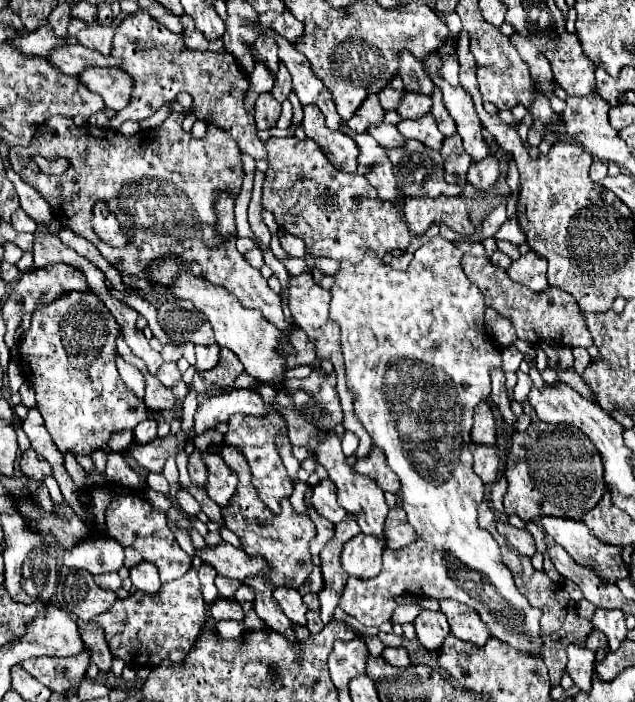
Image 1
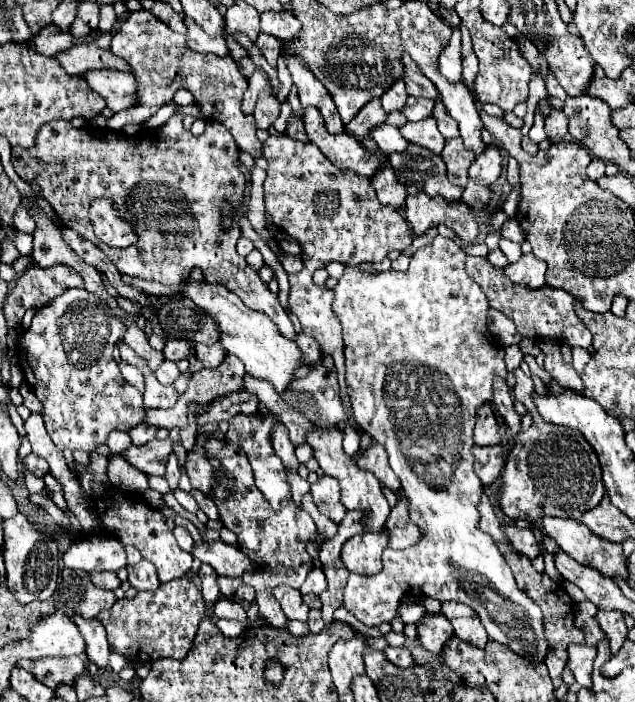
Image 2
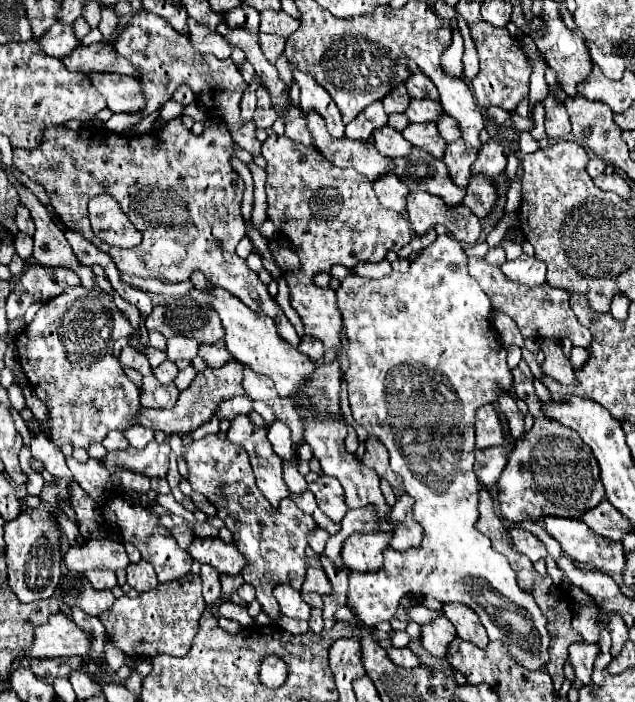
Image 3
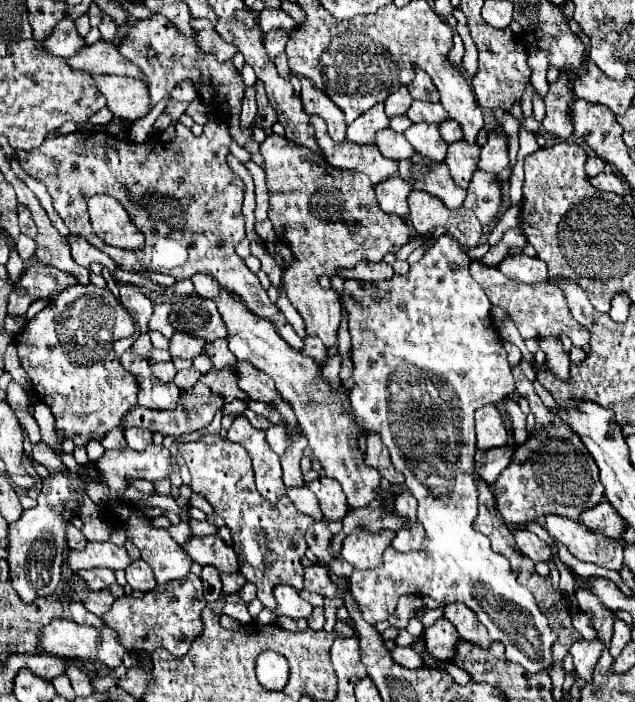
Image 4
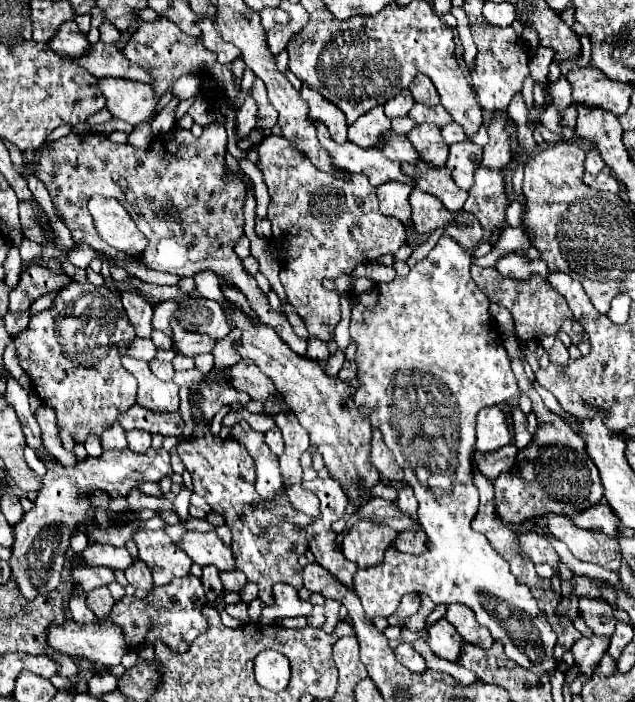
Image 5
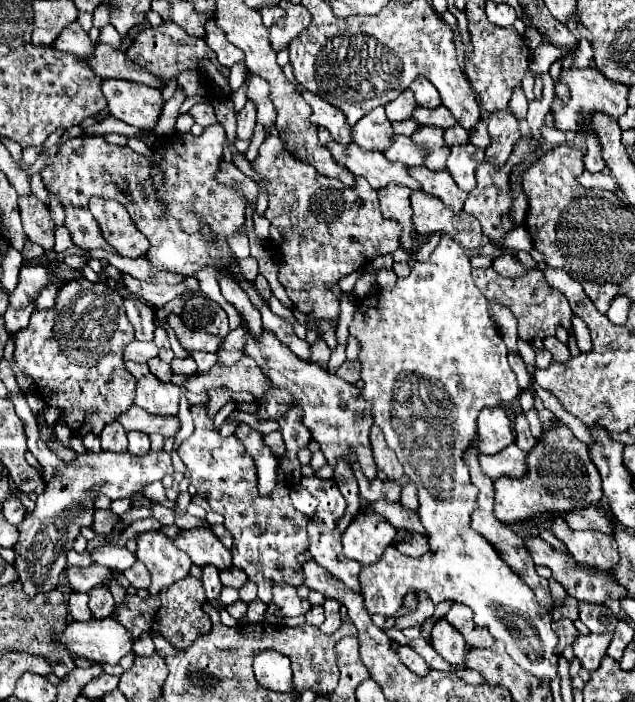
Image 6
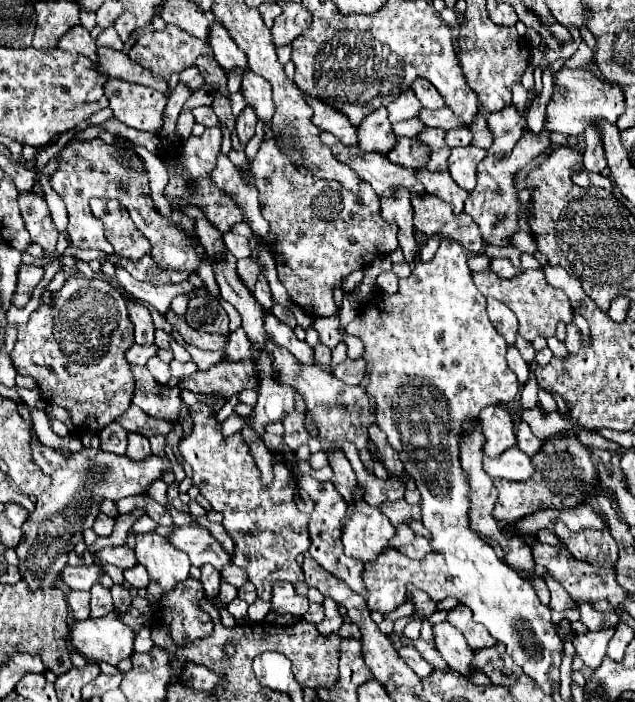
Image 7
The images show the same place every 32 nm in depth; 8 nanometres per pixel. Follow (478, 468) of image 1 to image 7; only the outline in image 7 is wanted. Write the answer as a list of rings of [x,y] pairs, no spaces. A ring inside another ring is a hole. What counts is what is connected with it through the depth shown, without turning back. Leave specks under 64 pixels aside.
[[[510,448],[498,460],[490,460],[488,456],[484,458],[484,470],[490,478],[504,478],[510,482],[524,482],[534,476],[536,466],[530,462],[530,458],[518,450]]]

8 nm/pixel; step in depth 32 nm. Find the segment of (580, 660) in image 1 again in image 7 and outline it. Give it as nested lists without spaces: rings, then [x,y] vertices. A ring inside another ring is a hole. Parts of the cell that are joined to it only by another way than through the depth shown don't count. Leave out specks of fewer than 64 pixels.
[[[604,626],[596,632],[586,632],[586,634],[578,634],[574,638],[574,648],[578,644],[578,656],[584,660],[584,664],[588,668],[598,668],[598,664],[602,664],[604,656],[606,656],[606,646],[608,646],[608,640],[612,638],[614,634],[614,628],[612,626]]]

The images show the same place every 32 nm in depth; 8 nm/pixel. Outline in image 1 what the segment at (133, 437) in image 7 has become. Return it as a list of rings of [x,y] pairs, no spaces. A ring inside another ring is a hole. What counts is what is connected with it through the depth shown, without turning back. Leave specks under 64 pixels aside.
[[[144,420],[132,430],[132,434],[134,434],[134,444],[146,444],[156,438],[156,424],[150,424],[150,420]]]

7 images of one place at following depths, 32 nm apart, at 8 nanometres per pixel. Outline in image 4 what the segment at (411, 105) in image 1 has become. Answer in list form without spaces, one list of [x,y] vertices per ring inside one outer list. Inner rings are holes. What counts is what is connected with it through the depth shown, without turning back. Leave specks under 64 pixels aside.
[[[414,102],[410,106],[408,118],[414,122],[426,122],[426,124],[442,124],[444,120],[448,120],[446,110],[442,108],[442,104],[422,104],[422,102]]]

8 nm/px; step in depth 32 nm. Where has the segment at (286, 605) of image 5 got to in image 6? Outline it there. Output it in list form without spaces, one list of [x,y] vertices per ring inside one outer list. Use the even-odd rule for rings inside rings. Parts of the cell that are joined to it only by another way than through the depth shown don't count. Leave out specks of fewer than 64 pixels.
[[[274,584],[274,598],[270,606],[278,616],[302,616],[310,610],[310,602],[296,594],[290,584]]]

